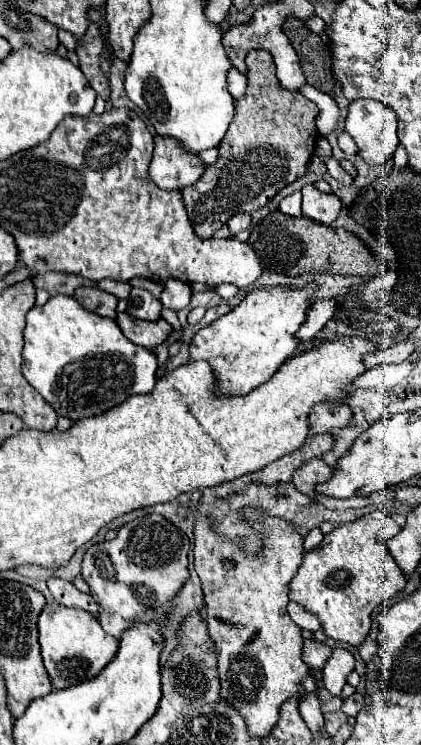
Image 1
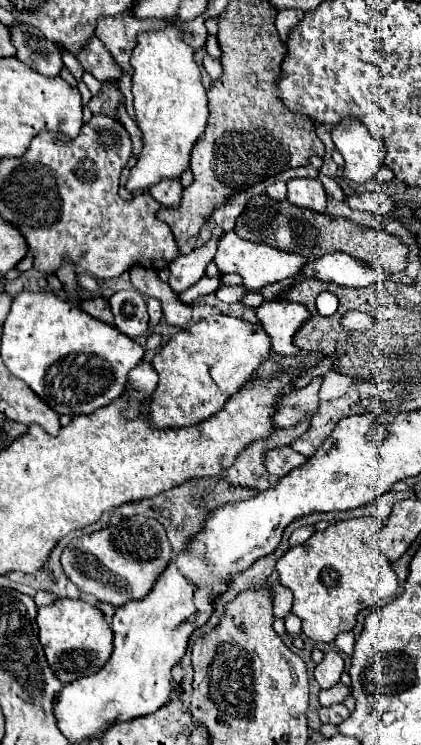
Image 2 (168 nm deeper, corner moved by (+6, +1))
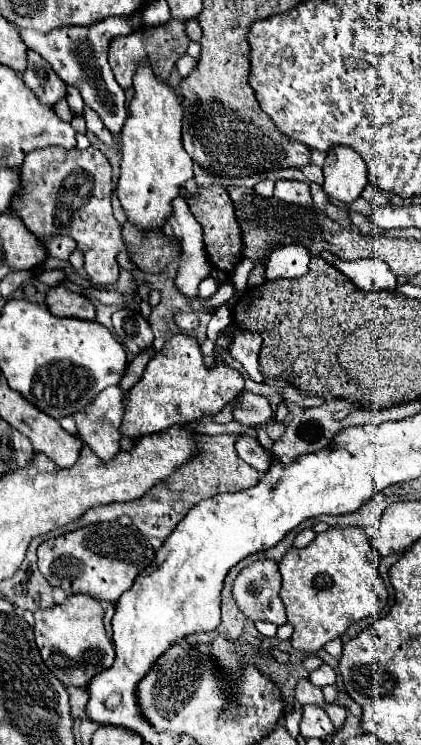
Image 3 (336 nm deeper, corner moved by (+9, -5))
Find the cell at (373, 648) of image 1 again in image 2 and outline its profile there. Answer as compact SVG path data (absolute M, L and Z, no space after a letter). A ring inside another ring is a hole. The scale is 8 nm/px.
M352 631L340 633L334 643L336 643L336 647L342 649L346 655L352 655L352 653L354 653L354 645L356 645L356 635L354 635Z

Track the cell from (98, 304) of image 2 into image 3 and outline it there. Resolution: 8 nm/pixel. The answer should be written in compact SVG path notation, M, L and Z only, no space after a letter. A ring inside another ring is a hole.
M53 285L45 291L45 305L57 317L75 319L95 319L95 309L91 301L79 293L73 293L65 285Z

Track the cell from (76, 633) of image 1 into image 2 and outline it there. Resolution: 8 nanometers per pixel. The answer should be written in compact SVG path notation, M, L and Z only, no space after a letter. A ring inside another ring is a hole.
M64 597L64 599L58 599L54 605L38 607L36 621L40 629L38 637L42 643L44 655L48 659L48 665L64 685L96 673L98 669L104 667L104 663L112 653L114 633L106 623L102 611L86 601L74 601Z

